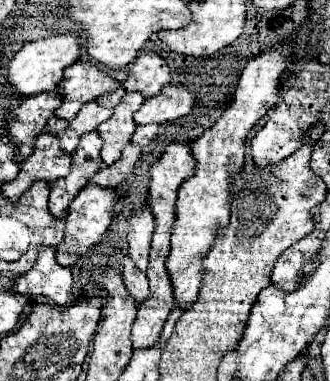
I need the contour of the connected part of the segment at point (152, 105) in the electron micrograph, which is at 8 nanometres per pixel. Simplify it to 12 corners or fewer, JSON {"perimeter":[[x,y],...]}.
{"perimeter":[[165,85],[133,115],[137,125],[167,123],[187,115],[193,97]]}

